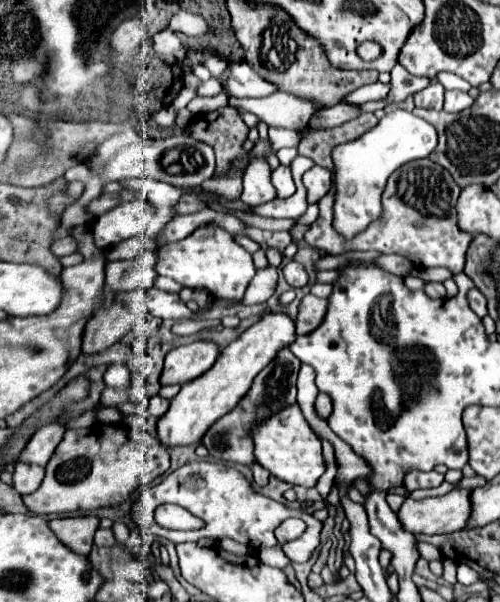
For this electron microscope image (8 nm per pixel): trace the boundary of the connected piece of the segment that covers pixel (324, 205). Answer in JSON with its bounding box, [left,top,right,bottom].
[305,159,471,275]

